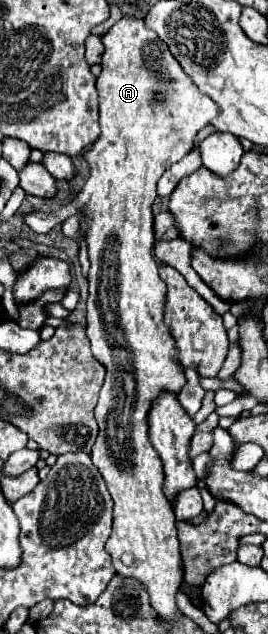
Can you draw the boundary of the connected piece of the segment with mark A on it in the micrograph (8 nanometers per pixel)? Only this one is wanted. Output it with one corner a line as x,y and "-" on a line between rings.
125,16
111,26
107,34
101,36
105,46
101,58
101,74
95,80
99,92
99,116
101,116
101,136
85,154
91,166
91,176
87,178
83,190
69,204
45,214
29,212
23,214
25,224
35,232
45,234
55,224
61,224
67,216
85,214
89,226
85,232
87,252
89,252
89,298
87,298
87,338
91,342
91,352
99,360
107,374
103,390
95,406
95,420
99,424
99,436
93,444
91,458
99,468
107,490
113,498
113,532
105,544
105,550
113,558
113,566
121,576
133,576
147,588
151,596
151,606
161,618
175,618
179,608
175,604
175,594
181,588
181,552
175,528
175,512
167,498
163,496
163,464
159,454
149,442
147,414
161,392
179,394
185,386
185,374
179,366
179,352
167,324
163,322
165,308
165,282
159,278
157,262
151,254
155,234
153,234
153,214
151,204
155,200
157,180
163,176
171,164
179,162
193,148
195,134
207,126
217,114
217,104
199,92
191,78
179,68
179,62
171,56
167,44
145,26
143,20

